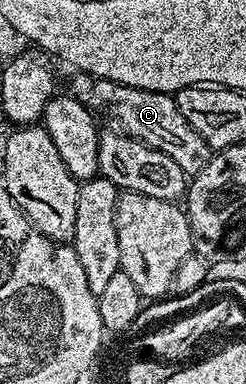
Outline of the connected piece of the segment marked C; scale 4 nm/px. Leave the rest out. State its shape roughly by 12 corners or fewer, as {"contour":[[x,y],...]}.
{"contour":[[74,73],[73,97],[186,176],[211,151],[172,94]]}

